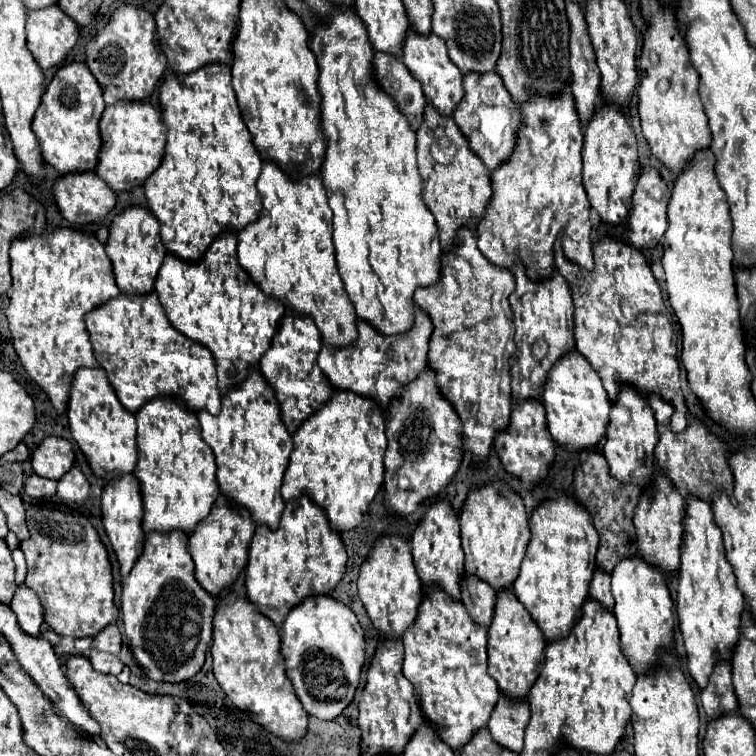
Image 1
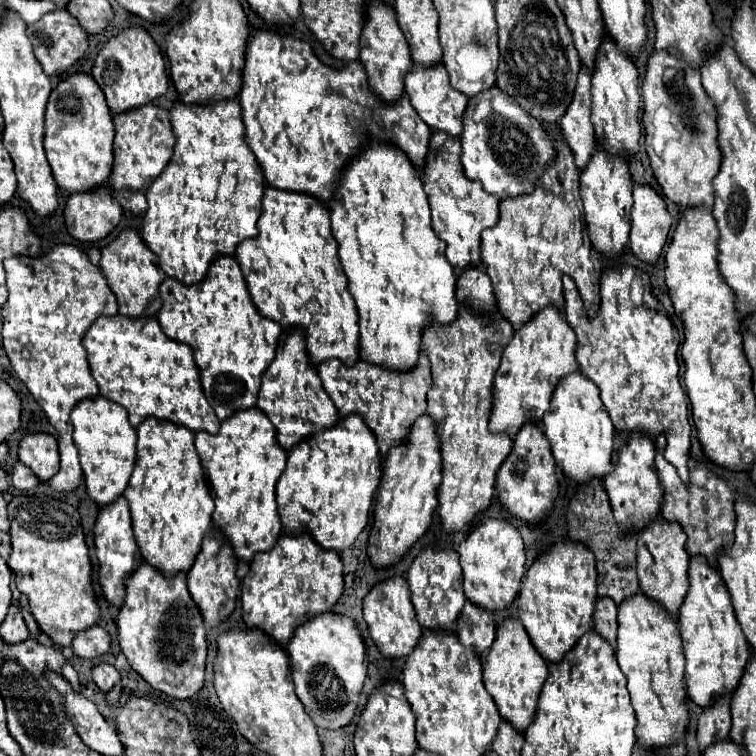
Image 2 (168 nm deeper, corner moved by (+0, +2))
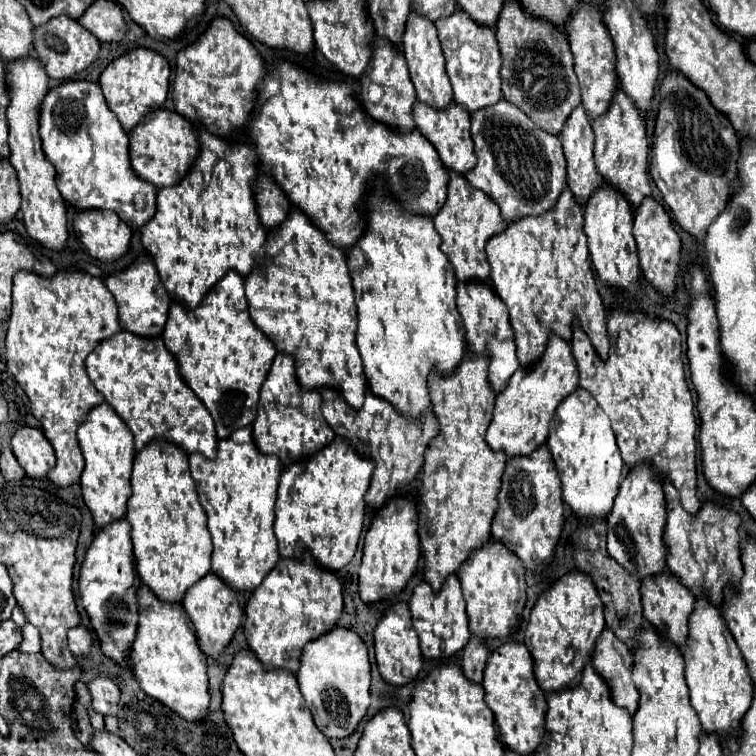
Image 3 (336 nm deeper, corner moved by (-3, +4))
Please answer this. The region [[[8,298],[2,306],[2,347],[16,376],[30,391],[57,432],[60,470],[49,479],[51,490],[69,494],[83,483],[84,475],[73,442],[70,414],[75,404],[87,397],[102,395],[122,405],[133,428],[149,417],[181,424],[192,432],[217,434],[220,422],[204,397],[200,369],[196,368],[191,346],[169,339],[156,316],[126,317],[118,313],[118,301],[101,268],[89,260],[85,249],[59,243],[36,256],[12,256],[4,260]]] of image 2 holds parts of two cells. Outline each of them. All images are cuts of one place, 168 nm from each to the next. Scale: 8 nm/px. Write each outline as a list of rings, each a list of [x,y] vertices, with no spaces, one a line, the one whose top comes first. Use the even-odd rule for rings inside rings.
[[[59,243],[49,251],[41,252],[36,256],[12,256],[4,260],[4,269],[8,298],[2,306],[2,347],[11,361],[16,376],[23,381],[26,389],[30,391],[34,401],[38,403],[57,432],[60,470],[49,479],[48,485],[58,494],[69,494],[84,480],[78,451],[73,442],[73,424],[70,414],[78,401],[100,395],[82,339],[95,319],[118,313],[118,301],[101,268],[91,263],[86,250],[79,246]]]
[[[116,313],[114,316],[101,316],[85,332],[82,343],[88,355],[92,376],[99,386],[99,394],[115,404],[122,405],[128,413],[128,421],[133,428],[142,424],[149,417],[181,424],[192,432],[217,434],[220,422],[215,410],[204,397],[200,385],[200,369],[196,368],[191,346],[169,339],[157,321],[156,316],[126,317]]]

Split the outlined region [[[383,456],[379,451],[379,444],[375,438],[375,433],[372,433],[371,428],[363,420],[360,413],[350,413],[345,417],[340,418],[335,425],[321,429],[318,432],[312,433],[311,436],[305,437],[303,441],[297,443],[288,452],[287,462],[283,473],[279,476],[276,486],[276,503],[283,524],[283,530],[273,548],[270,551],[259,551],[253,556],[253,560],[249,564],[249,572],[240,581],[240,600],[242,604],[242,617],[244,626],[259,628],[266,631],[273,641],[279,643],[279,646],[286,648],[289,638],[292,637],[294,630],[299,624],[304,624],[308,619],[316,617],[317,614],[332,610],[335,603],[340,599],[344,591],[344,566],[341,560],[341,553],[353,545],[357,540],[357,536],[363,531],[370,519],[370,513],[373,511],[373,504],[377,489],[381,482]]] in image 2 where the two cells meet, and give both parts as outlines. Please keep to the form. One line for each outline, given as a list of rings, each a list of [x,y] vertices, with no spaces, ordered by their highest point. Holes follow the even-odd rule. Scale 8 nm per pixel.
[[[350,413],[340,418],[335,425],[321,429],[305,437],[288,452],[283,473],[276,486],[276,503],[285,534],[300,534],[307,530],[323,549],[337,551],[353,545],[363,531],[373,511],[377,489],[381,482],[383,456],[371,428],[360,413]]]
[[[307,530],[300,534],[281,533],[270,551],[259,551],[249,564],[249,572],[240,581],[240,600],[244,626],[266,631],[273,641],[286,648],[289,638],[299,624],[317,614],[332,610],[344,591],[344,566],[341,554],[337,551],[323,549]]]

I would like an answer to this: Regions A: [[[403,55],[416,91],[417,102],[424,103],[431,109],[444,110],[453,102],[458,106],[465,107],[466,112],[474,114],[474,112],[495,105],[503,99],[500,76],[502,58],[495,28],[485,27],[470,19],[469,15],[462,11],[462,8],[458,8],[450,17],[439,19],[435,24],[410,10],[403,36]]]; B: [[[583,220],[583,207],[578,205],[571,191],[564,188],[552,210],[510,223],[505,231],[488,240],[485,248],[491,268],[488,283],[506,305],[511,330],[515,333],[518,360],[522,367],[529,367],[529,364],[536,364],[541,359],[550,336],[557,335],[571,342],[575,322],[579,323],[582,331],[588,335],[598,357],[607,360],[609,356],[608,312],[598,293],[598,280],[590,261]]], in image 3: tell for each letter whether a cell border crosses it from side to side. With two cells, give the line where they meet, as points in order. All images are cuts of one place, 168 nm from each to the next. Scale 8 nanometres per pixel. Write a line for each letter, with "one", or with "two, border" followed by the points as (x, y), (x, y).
A: two, border (435, 23), (437, 39), (444, 57), (445, 70), (452, 90), (453, 101)
B: one

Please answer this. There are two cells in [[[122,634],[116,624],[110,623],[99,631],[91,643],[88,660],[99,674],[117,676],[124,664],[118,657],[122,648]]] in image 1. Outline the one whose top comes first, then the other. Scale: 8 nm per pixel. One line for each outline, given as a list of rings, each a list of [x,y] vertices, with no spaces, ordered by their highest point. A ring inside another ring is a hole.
[[[110,623],[107,627],[99,631],[91,643],[91,648],[96,651],[113,653],[118,655],[122,648],[122,634],[116,624]]]
[[[91,648],[87,658],[93,669],[98,671],[99,674],[117,676],[124,668],[122,660],[113,653],[96,651]]]

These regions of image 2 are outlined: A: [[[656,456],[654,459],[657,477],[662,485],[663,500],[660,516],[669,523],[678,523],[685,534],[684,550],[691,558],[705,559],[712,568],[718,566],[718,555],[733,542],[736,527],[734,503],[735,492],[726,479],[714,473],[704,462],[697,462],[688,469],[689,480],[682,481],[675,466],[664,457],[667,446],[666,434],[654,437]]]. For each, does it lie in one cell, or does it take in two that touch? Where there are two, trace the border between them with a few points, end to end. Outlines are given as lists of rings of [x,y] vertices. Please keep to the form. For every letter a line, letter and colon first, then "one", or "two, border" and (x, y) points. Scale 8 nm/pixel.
A: one

